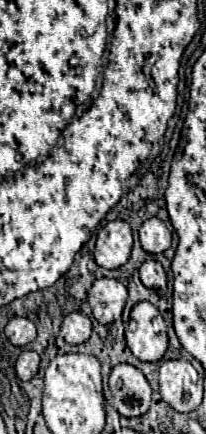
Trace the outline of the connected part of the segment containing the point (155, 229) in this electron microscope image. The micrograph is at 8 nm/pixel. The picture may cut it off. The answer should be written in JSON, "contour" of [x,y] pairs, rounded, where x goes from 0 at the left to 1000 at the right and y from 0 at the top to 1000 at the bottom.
{"contour":[[[723,502],[675,525],[675,553],[704,581],[772,585],[830,567],[830,535],[772,502]]]}

